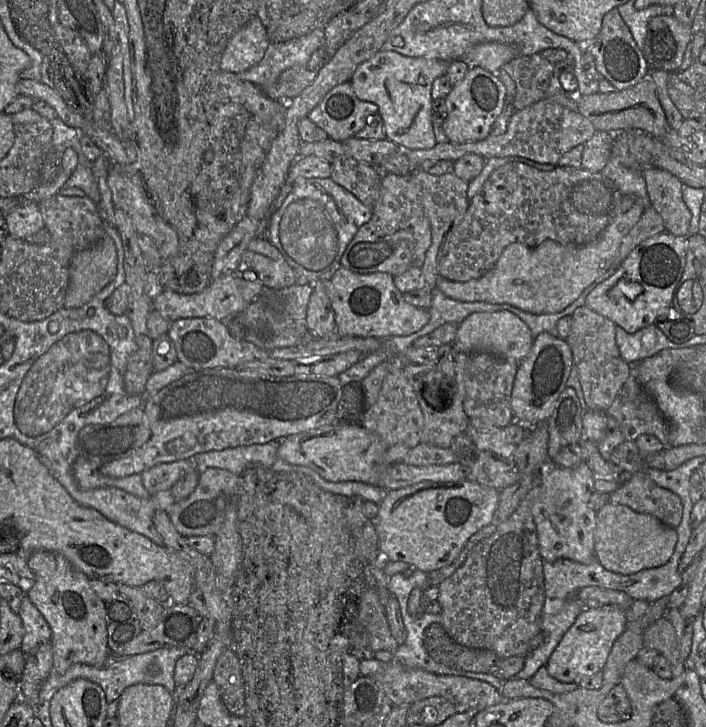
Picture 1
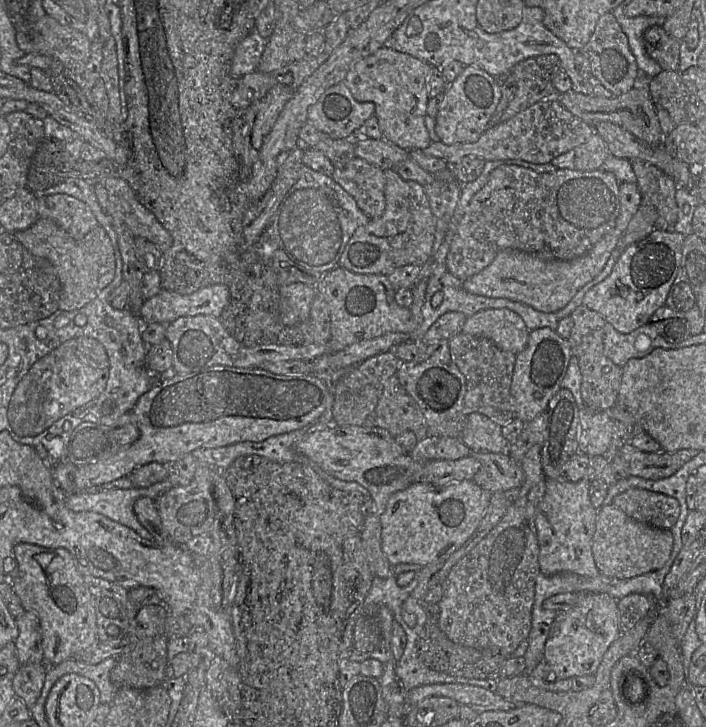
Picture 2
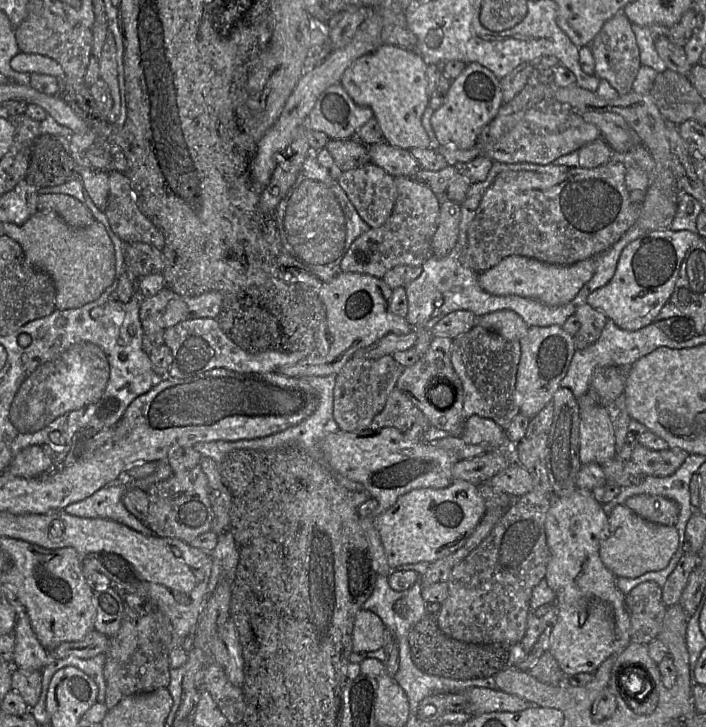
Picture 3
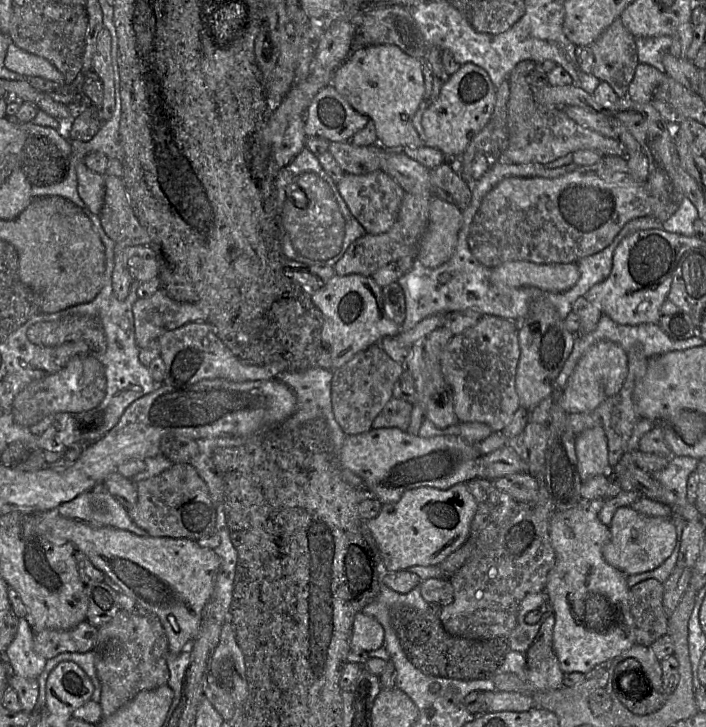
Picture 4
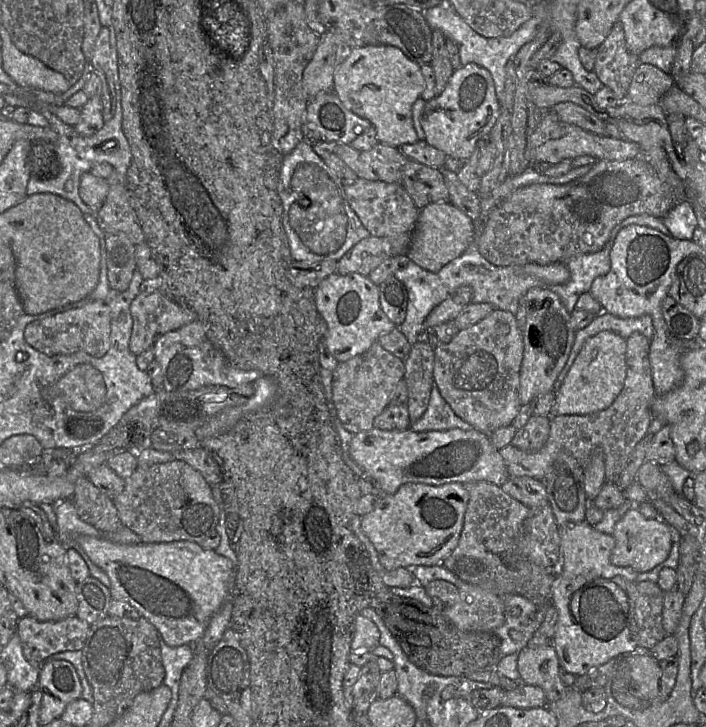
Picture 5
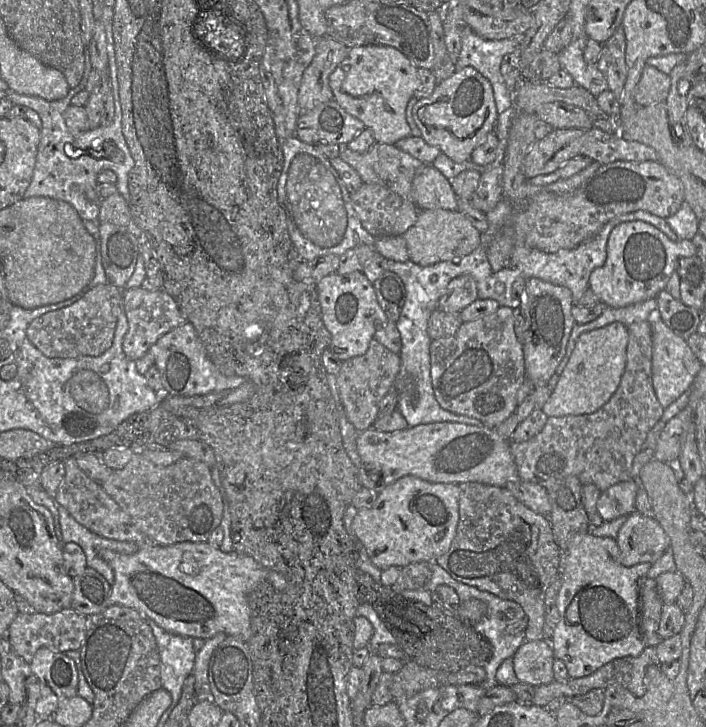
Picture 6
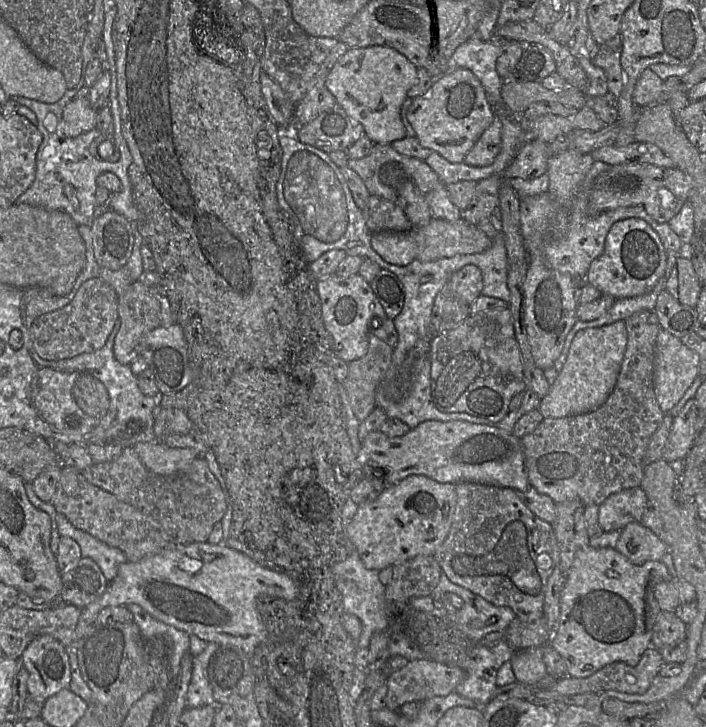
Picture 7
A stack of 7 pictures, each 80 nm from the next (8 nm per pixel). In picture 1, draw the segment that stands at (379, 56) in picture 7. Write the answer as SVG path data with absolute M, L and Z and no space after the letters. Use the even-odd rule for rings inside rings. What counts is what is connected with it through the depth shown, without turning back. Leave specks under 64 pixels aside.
M380 50L357 67L350 83L360 100L378 106L378 115L381 117L386 139L396 143L402 150L431 149L437 144L432 125L431 88L436 78L446 75L448 65L449 62L442 60L409 57L394 51Z

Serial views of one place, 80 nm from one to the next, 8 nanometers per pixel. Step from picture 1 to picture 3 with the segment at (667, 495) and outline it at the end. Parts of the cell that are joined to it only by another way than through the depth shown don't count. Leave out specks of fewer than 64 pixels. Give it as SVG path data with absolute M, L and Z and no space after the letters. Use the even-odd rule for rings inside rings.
M641 494L628 498L624 504L643 519L667 526L675 526L679 505L674 500L658 495Z

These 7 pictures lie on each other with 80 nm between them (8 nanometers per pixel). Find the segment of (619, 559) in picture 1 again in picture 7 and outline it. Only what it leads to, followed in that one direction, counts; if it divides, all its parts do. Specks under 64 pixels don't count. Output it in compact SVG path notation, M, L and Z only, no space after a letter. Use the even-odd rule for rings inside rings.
M630 522L621 531L615 549L634 565L660 561L668 546L640 522Z

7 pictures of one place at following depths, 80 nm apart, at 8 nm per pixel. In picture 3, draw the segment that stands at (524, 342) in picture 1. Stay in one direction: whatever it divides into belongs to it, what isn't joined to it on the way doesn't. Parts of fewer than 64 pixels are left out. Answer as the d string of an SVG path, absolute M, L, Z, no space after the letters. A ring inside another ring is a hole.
M507 309L477 316L476 326L492 330L509 341L520 341L529 328L520 315Z

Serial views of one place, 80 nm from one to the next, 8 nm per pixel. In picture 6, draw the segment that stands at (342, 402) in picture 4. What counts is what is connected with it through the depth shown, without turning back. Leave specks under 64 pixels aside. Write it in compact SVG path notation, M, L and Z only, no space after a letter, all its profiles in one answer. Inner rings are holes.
M374 338L370 341L369 347L363 355L342 362L336 375L336 385L346 417L358 432L373 428L379 404L394 389L399 371L399 355L388 350Z

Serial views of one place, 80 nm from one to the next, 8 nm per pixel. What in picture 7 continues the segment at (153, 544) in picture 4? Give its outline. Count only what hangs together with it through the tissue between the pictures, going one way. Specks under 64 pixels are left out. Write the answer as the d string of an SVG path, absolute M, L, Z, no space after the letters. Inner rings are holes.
M208 542L177 545L138 562L122 563L103 596L81 610L74 643L84 637L101 610L133 603L188 635L219 646L239 648L252 657L268 636L256 599L271 596L291 601L298 593L299 587L293 578L262 567L226 545Z

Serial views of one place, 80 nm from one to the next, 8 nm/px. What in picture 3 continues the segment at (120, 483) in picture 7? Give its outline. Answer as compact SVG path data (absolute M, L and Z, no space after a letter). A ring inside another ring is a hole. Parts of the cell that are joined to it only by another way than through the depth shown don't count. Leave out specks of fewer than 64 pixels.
M199 466L186 473L174 473L166 480L152 485L146 493L149 498L146 525L155 536L190 543L211 531L213 510L209 499L208 480Z

